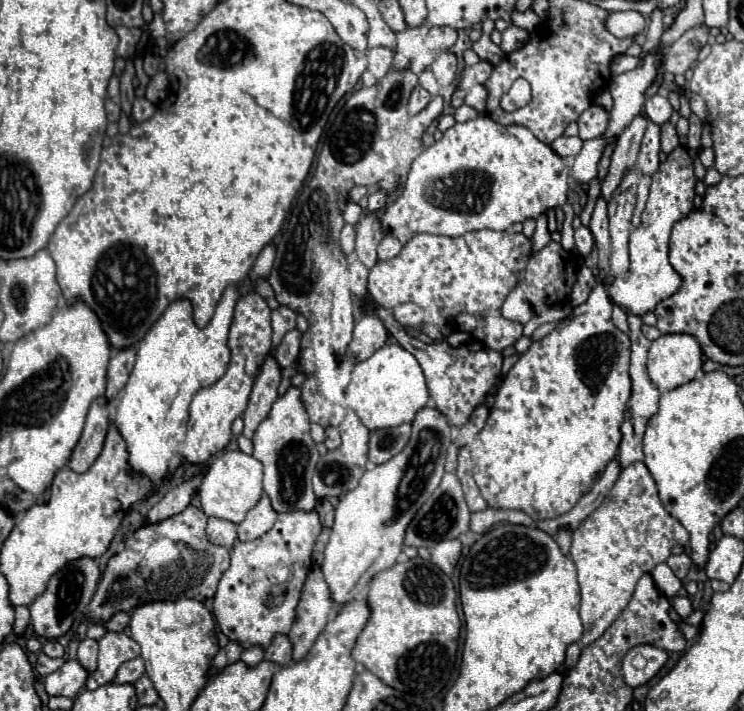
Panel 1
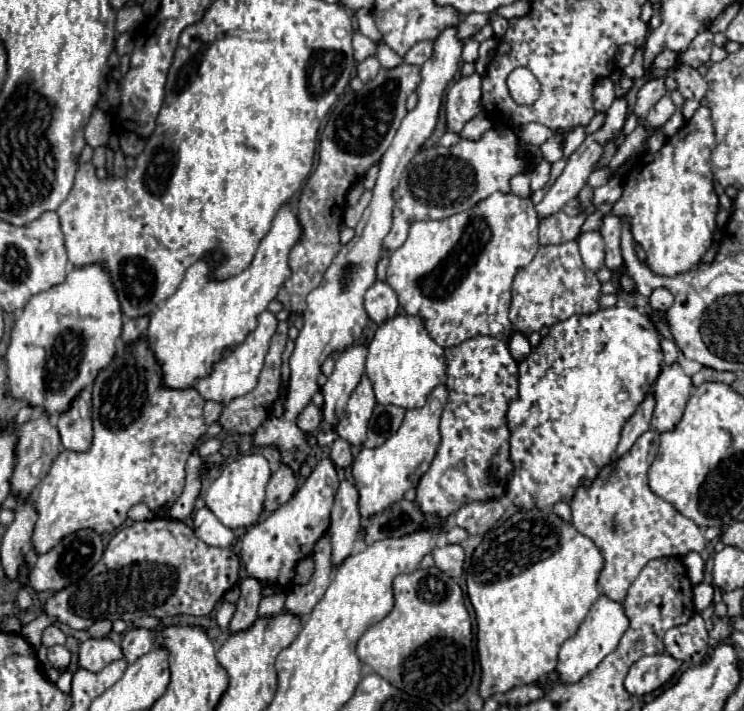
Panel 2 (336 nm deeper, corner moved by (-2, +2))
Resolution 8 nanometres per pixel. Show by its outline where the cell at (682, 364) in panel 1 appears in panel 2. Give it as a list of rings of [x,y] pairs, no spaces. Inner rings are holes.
[[[677,363],[669,367],[663,365],[661,375],[653,385],[657,405],[651,419],[651,429],[655,429],[657,433],[673,431],[683,415],[691,391],[691,379],[683,373],[683,369]]]

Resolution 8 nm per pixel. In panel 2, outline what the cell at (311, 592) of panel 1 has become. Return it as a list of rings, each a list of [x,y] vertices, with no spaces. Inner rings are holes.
[[[341,481],[341,487],[335,495],[335,505],[331,511],[331,525],[329,537],[333,545],[333,565],[341,563],[345,557],[351,555],[353,543],[359,537],[359,493],[355,485],[349,481]]]

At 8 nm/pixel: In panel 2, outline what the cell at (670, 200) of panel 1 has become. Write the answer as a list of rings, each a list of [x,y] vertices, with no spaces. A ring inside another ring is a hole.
[[[699,107],[695,115],[673,135],[657,153],[643,153],[633,161],[633,169],[627,173],[623,183],[623,195],[613,205],[613,215],[619,215],[621,223],[631,225],[633,241],[647,253],[647,265],[653,273],[673,277],[695,269],[701,257],[711,247],[715,217],[719,211],[719,199],[713,189],[711,173],[711,151],[715,149],[715,133],[707,107]]]

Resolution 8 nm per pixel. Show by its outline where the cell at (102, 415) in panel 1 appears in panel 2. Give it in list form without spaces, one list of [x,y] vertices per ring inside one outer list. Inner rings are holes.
[[[83,389],[71,401],[71,407],[59,415],[57,429],[67,449],[85,451],[91,445],[93,429],[91,429],[91,391],[89,389]]]

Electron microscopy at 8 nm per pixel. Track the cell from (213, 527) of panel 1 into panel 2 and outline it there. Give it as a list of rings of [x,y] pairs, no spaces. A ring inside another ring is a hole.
[[[201,507],[193,517],[195,535],[205,541],[207,545],[215,547],[231,547],[235,535],[229,527],[225,527],[207,507]]]

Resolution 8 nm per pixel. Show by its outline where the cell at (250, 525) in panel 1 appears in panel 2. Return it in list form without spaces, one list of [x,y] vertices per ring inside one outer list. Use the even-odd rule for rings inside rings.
[[[279,463],[277,471],[271,475],[271,481],[267,485],[265,509],[267,511],[275,511],[277,507],[281,507],[283,503],[287,503],[291,499],[291,495],[295,493],[295,489],[297,489],[297,477],[295,477],[295,473],[285,463]]]

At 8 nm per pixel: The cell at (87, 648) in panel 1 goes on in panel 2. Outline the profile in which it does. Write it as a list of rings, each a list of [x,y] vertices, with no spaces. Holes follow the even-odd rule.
[[[103,619],[103,621],[93,623],[93,625],[89,627],[89,635],[91,635],[91,637],[97,637],[97,639],[107,637],[109,633],[111,633],[111,621],[109,621],[109,619]]]

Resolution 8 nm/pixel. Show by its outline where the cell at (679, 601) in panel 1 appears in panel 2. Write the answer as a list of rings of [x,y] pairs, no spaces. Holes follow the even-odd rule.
[[[699,583],[693,587],[693,603],[695,603],[695,609],[697,613],[701,613],[703,609],[707,609],[713,601],[713,585],[709,583]]]

